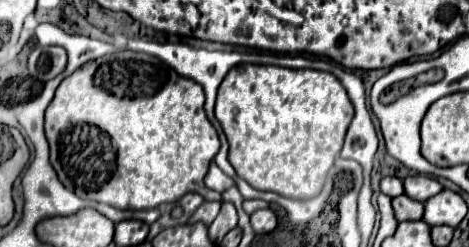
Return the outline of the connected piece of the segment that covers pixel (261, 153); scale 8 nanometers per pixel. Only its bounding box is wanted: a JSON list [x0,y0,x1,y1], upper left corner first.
[216,64,354,200]

